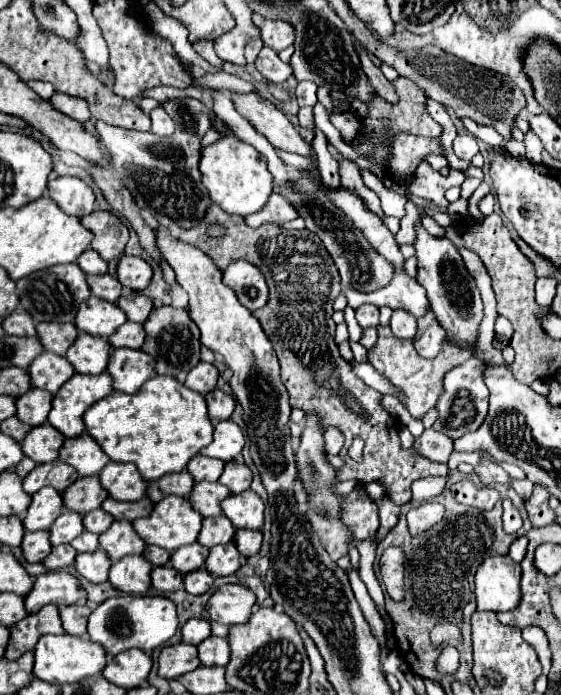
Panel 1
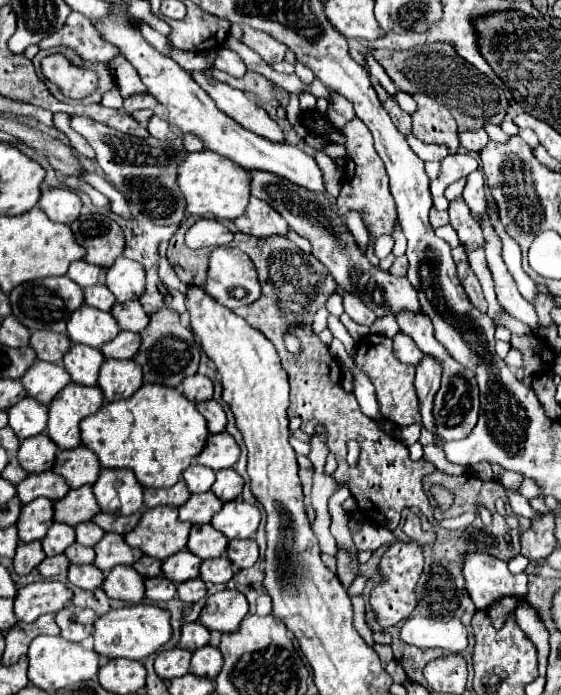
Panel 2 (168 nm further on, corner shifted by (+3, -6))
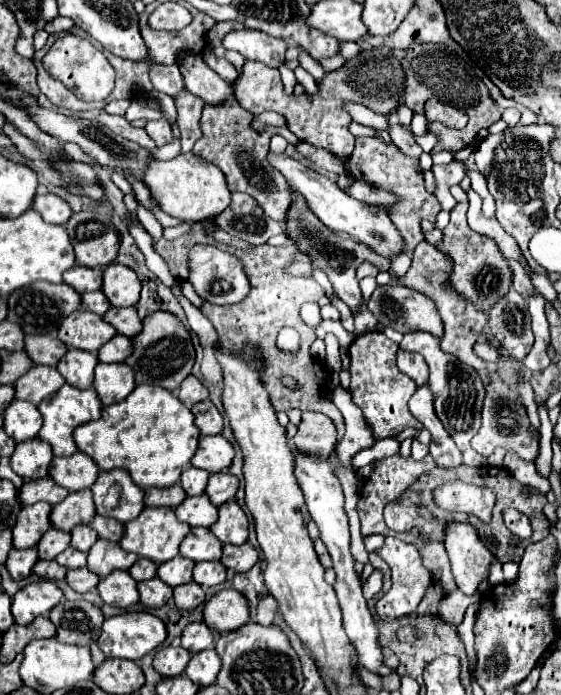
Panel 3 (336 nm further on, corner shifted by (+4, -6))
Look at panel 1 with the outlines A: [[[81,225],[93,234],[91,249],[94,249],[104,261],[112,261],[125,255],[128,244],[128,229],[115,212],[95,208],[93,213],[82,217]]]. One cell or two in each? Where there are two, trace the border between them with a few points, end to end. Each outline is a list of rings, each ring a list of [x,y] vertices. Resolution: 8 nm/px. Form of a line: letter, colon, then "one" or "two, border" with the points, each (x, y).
A: one

